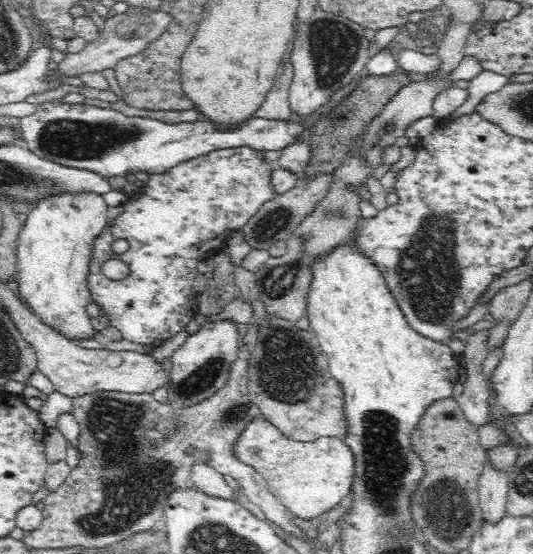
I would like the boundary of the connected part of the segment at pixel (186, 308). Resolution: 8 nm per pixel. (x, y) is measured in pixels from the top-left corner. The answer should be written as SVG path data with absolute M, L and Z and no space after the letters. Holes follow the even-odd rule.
M242 143L241 146L217 146L210 147L204 154L193 156L193 158L185 158L173 166L169 166L167 170L161 170L161 172L148 173L147 180L143 182L143 187L139 188L138 192L131 192L130 197L127 196L121 202L121 212L116 218L113 218L113 224L111 226L106 225L104 229L96 236L92 243L91 259L89 260L88 271L88 284L87 289L90 291L90 296L93 302L99 306L99 309L103 316L107 318L110 326L115 326L123 339L138 343L143 346L154 348L161 345L166 340L170 339L177 333L179 333L191 316L196 313L196 293L192 291L192 283L196 280L196 263L202 258L206 257L210 252L213 252L219 241L227 236L230 232L234 231L237 227L241 226L251 214L255 214L259 204L263 204L265 200L269 200L274 194L270 180L269 180L269 162L263 159L263 150L259 150L255 146L247 146ZM118 238L127 240L127 250L121 254L117 254L112 251L112 242ZM109 259L120 259L127 264L129 268L129 274L125 278L119 278L119 280L109 280L101 273L102 264Z

